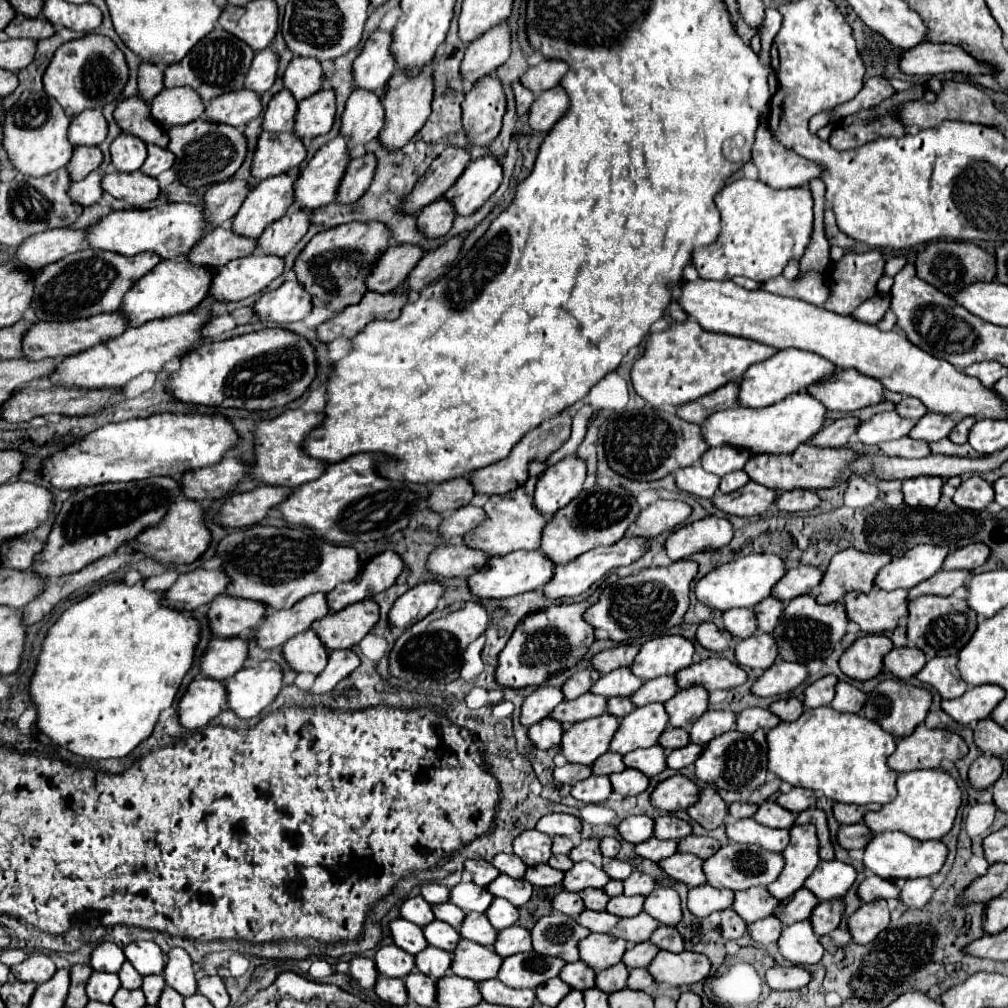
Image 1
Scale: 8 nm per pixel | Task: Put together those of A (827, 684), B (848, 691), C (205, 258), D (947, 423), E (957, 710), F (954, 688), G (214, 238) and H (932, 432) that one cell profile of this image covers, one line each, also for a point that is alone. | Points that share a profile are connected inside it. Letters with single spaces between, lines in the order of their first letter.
A
B
C G
D H
E
F

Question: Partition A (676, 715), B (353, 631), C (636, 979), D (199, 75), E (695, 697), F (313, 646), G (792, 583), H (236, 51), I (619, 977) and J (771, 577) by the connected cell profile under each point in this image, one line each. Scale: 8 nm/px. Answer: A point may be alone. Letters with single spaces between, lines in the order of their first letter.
A E
B
C
D H
F
G
I
J

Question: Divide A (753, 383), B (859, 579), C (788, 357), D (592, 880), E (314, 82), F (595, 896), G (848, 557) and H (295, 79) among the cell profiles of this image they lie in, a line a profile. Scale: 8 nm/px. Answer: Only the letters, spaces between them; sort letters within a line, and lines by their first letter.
A C
B G
D
E H
F

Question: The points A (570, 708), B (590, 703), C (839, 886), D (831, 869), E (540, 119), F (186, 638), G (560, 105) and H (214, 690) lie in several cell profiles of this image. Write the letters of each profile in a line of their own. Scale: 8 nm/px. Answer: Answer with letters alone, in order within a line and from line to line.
A B
C D
E G
F
H

